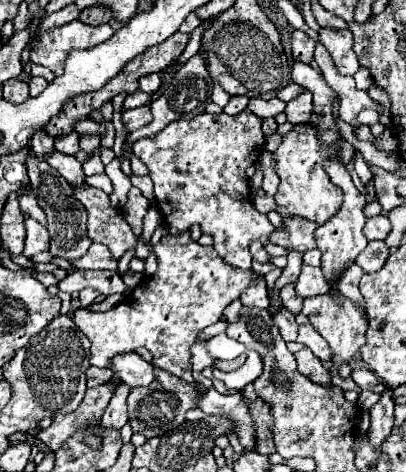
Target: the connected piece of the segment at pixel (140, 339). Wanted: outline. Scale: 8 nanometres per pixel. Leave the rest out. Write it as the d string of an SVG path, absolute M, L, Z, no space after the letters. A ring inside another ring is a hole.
M191 232L163 236L159 244L153 246L153 254L159 264L153 276L141 282L121 304L107 312L75 310L75 324L91 340L91 366L105 368L111 362L111 356L143 346L153 354L153 366L195 386L191 364L187 364L187 352L191 344L195 344L195 336L221 320L225 306L237 300L259 274L223 264L223 260L215 256L215 248L191 240Z

